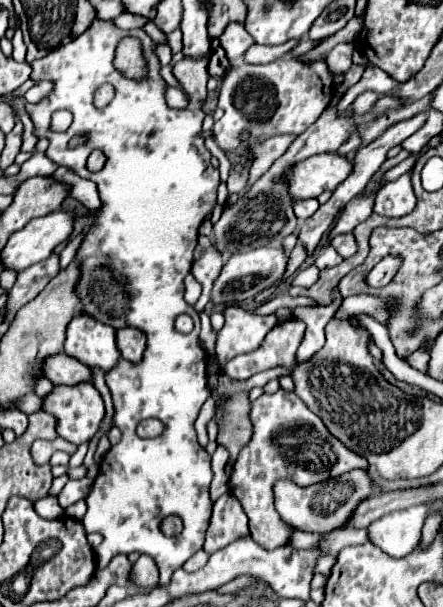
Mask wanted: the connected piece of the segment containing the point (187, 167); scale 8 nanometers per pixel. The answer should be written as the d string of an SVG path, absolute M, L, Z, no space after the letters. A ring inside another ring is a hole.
M96 18L96 20L92 22L92 26L90 26L84 34L76 36L72 42L64 44L62 48L56 48L54 52L50 52L50 56L44 56L44 58L40 58L40 60L30 62L30 68L32 68L30 78L32 78L34 82L52 80L52 84L54 84L52 92L50 92L46 98L42 98L38 104L26 104L26 112L30 114L30 118L32 118L32 122L34 122L34 132L36 132L36 136L50 140L50 146L48 146L48 150L46 150L46 156L48 156L50 160L54 160L56 164L70 168L70 170L76 172L78 176L96 182L98 192L100 192L100 200L102 200L102 206L100 206L98 210L88 210L88 216L90 216L94 222L92 222L88 234L84 236L84 240L82 240L82 244L80 244L80 248L78 248L78 252L76 252L76 260L80 262L80 278L78 278L78 284L76 284L76 296L78 296L80 302L82 302L82 312L88 314L88 316L92 316L92 318L96 318L96 320L100 320L102 324L112 326L116 330L120 329L121 326L134 326L134 328L142 330L142 332L146 334L146 338L148 338L146 356L144 356L144 360L142 360L140 364L118 362L118 366L112 368L110 374L106 374L106 384L108 384L108 388L110 388L110 392L112 392L112 400L114 400L114 408L116 408L114 424L122 430L122 440L120 440L116 446L110 448L110 452L104 456L104 460L102 460L102 464L100 464L100 474L98 474L98 478L94 480L92 490L90 490L90 494L88 494L88 498L86 498L88 510L86 510L86 514L84 514L84 518L82 518L82 524L84 524L84 528L86 528L88 534L90 534L90 532L100 532L100 534L104 536L104 542L96 548L98 568L106 568L106 564L110 564L110 560L112 560L116 554L130 554L130 552L148 554L148 556L154 558L154 562L156 562L156 566L158 566L159 585L166 586L166 580L170 580L172 572L178 570L178 568L182 568L182 564L202 548L204 536L206 536L206 528L208 528L210 516L212 516L212 500L210 500L212 468L210 468L210 454L198 444L198 440L196 440L196 430L194 430L194 420L196 420L202 404L204 404L206 398L210 396L208 370L206 370L208 354L206 354L204 348L200 346L200 338L198 338L198 334L200 334L200 316L198 316L198 312L196 312L190 304L186 304L186 300L184 300L184 278L186 278L186 276L190 274L190 270L192 270L194 248L196 248L196 244L198 244L198 228L200 228L202 220L204 220L204 218L214 210L214 206L216 206L216 192L218 192L218 184L220 184L220 172L218 172L218 168L214 168L214 166L210 164L210 152L208 152L206 146L204 146L202 120L200 120L202 114L200 114L200 110L172 110L172 108L166 104L164 92L166 92L168 84L166 84L164 78L160 76L160 60L158 60L158 56L156 56L156 42L154 42L142 28L136 28L136 30L120 30L118 26L114 26L112 20L98 20L98 18ZM124 36L138 36L138 38L144 40L144 56L146 56L146 62L148 62L148 80L142 80L142 82L138 82L138 80L128 80L128 78L124 78L124 76L114 68L114 64L112 64L112 60L114 60L114 50L116 50L116 44L118 44ZM104 82L114 84L116 96L114 96L114 100L112 100L106 108L96 108L94 102L92 102L94 90L96 90L98 86L102 86ZM56 110L68 110L68 112L72 112L72 116L74 116L74 122L72 122L72 126L70 126L66 132L50 132L50 128L48 128L48 126L50 126L50 116L52 116L52 112L56 112ZM74 136L86 136L86 142L80 144L80 146L76 146L76 148L70 148L68 142L70 142ZM92 150L102 150L104 156L106 156L106 164L104 164L104 168L102 168L100 172L90 172L90 170L86 168L86 160L88 160L88 156L90 156ZM184 312L194 318L194 330L192 330L190 334L180 334L180 332L176 332L176 328L174 328L176 316L180 316L180 314L184 314ZM146 418L158 418L158 420L162 420L164 432L162 432L160 436L152 438L152 440L140 438L140 436L136 434L136 426L138 426L138 422L142 422L142 420L146 420ZM172 514L176 514L176 516L182 518L184 530L182 530L182 534L168 538L168 536L164 536L164 532L160 530L160 522L162 522L166 516L172 516Z

